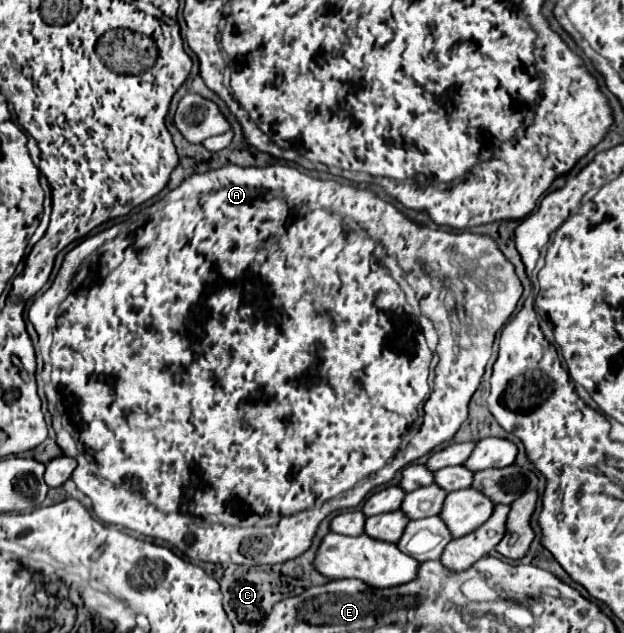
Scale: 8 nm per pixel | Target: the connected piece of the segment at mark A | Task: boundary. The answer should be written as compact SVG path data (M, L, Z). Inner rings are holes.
M224 165L206 173L194 173L176 189L172 189L164 199L144 209L140 213L140 219L142 221L122 221L118 225L112 225L76 245L68 253L68 257L64 257L64 263L54 283L50 285L52 291L44 291L30 305L28 319L38 331L40 353L46 355L44 387L50 401L48 411L52 413L52 425L58 425L58 433L64 431L70 439L70 447L62 447L62 453L74 455L74 459L78 461L78 467L72 473L76 487L90 497L92 509L100 521L122 525L152 539L162 539L182 551L190 561L238 563L252 567L296 559L300 553L312 547L318 525L330 513L356 507L364 501L364 497L352 495L352 489L358 483L364 483L364 479L368 479L370 493L376 485L382 485L374 483L372 475L386 467L388 461L390 473L396 475L400 469L404 469L404 465L420 459L440 443L450 441L468 417L468 403L482 381L493 351L494 335L512 315L522 295L522 283L514 273L514 265L504 257L504 253L500 253L492 237L476 233L458 235L416 223L406 217L393 201L386 201L372 189L338 183L336 179L320 181L299 170L296 165ZM334 213L342 217L342 235L334 231L330 233L330 227L334 225ZM388 264L397 264L404 269L406 281L416 291L422 315L430 317L440 335L440 343L436 347L438 365L434 369L434 385L428 383L432 351L428 349L418 317L412 313L404 291L390 277L386 269ZM404 445L406 461L398 463L396 457Z

